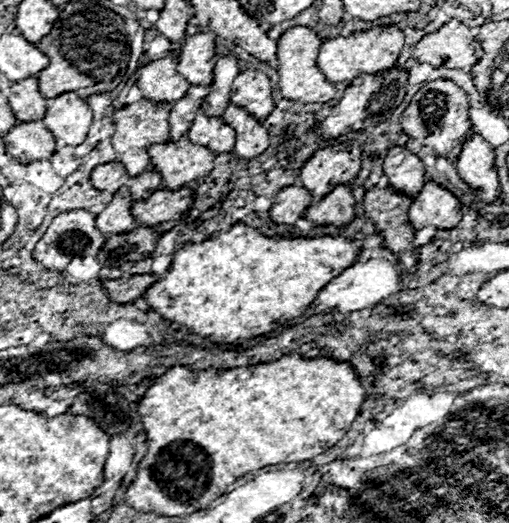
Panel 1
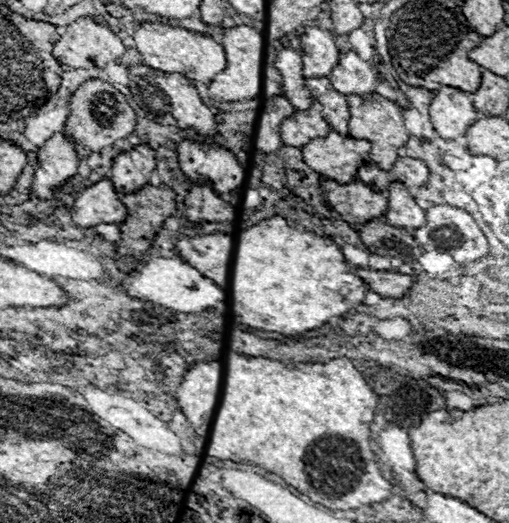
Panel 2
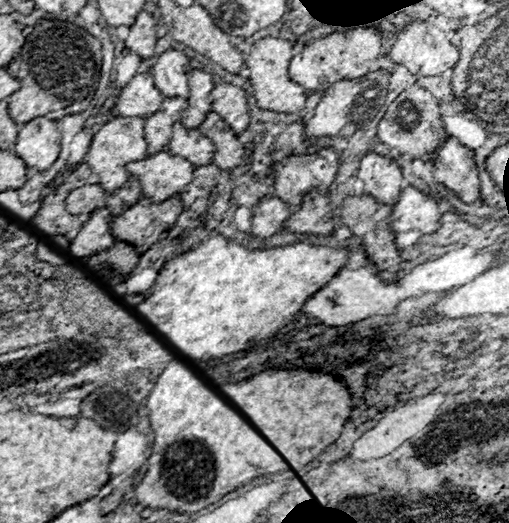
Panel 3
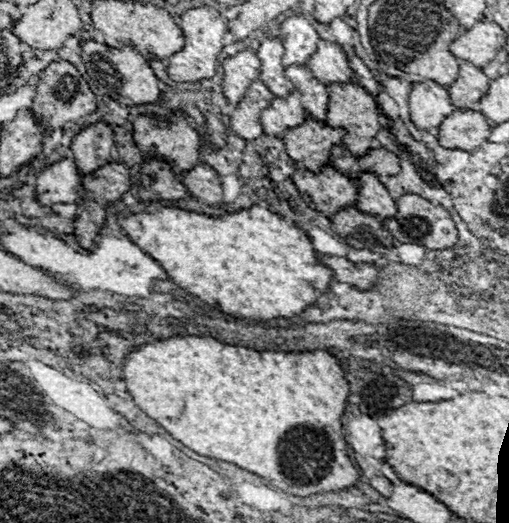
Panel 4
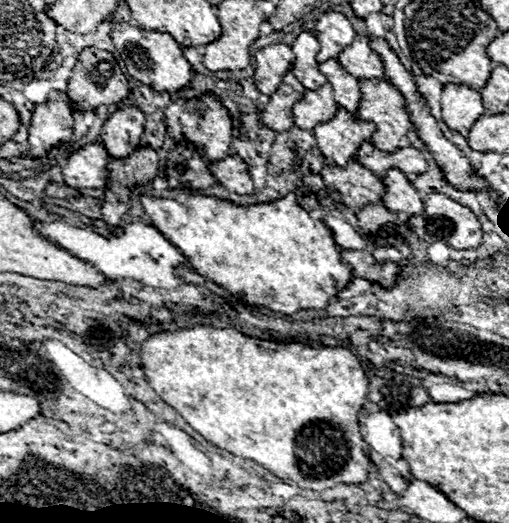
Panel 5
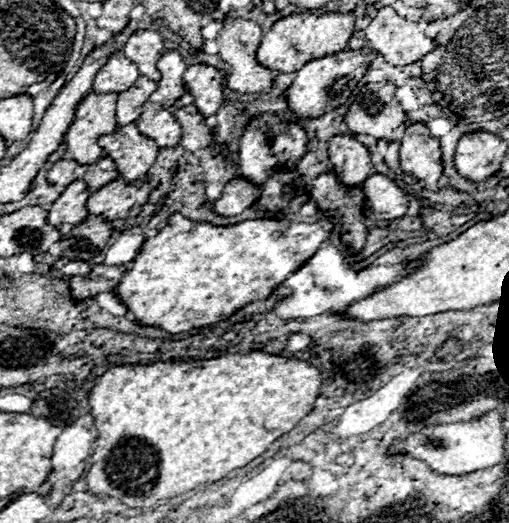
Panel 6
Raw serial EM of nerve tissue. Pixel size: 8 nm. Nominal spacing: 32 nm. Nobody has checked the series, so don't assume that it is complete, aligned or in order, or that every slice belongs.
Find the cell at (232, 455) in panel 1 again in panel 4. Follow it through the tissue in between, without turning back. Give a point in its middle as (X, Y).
(277, 415)

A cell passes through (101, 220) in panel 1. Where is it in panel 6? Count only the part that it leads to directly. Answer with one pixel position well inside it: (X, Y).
(70, 207)

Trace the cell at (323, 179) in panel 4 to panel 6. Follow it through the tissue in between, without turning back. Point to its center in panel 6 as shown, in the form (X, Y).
(117, 200)

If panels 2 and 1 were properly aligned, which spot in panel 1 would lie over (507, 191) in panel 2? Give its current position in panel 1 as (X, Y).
(16, 196)

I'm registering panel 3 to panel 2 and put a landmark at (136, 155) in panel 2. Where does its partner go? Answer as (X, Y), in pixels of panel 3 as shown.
(377, 165)

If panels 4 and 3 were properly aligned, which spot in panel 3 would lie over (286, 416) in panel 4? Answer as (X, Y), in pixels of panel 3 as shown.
(209, 429)

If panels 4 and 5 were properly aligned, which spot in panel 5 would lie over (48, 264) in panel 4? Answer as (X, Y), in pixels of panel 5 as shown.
(75, 248)

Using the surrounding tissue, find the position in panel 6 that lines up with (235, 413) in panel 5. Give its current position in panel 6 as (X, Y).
(219, 435)

